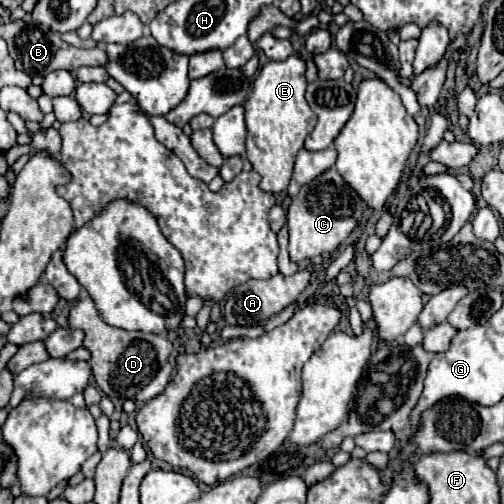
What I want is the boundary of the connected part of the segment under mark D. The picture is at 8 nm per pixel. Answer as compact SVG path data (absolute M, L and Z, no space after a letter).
M91 297L79 299L69 313L69 327L81 329L85 333L83 347L91 351L91 369L95 375L95 383L109 399L133 399L139 389L151 383L151 379L159 373L159 369L169 361L171 341L167 335L159 333L143 333L143 331L125 331L119 327L107 325Z

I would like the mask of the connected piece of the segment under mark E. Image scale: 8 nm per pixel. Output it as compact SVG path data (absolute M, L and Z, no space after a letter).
M291 55L285 61L269 61L261 67L253 81L251 95L245 101L247 123L247 153L245 157L253 169L261 175L259 187L269 193L281 193L287 189L297 151L303 147L305 137L313 131L317 117L305 101L305 61Z

